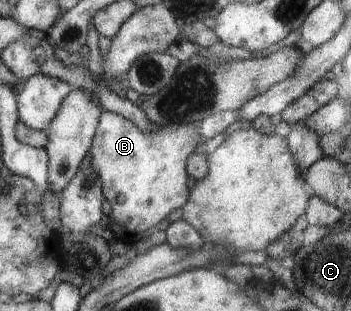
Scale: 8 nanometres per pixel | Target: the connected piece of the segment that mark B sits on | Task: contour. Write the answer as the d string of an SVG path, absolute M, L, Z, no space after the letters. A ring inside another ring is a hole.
M102 111L88 153L91 155L90 166L99 176L104 199L111 205L108 227L113 231L114 238L126 244L139 241L143 239L145 232L155 229L170 212L178 207L182 208L187 203L190 194L190 189L187 188L187 158L193 152L202 151L203 143L204 139L196 125L173 124L162 126L160 130L144 132L122 115Z

